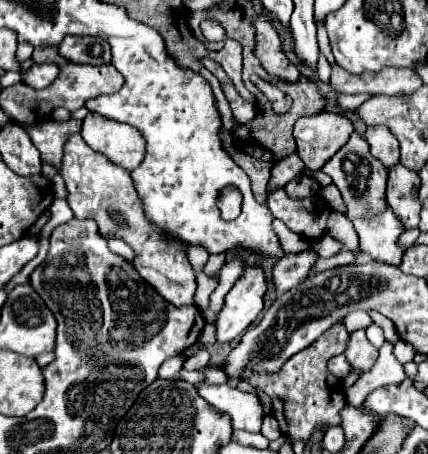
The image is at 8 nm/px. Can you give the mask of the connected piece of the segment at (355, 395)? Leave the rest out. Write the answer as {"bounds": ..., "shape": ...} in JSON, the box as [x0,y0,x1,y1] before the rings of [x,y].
{"bounds":[346,343,408,407],"shape":[[[384,343],[378,351],[377,361],[370,369],[370,373],[364,373],[358,379],[358,385],[346,389],[346,401],[350,405],[354,405],[354,407],[362,405],[360,401],[366,399],[366,393],[370,393],[374,387],[382,387],[382,385],[390,385],[390,383],[396,385],[396,383],[402,383],[404,379],[408,379],[403,365],[393,354],[393,348],[392,343]]]}

